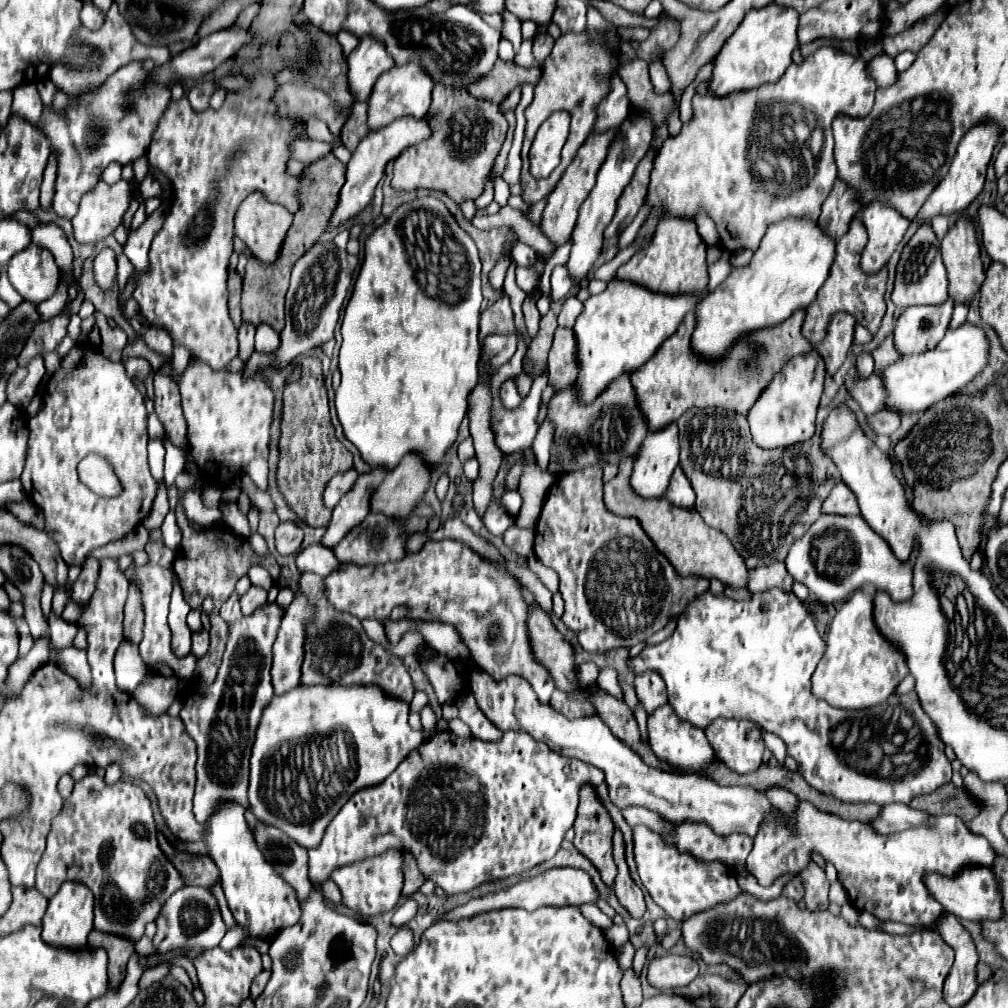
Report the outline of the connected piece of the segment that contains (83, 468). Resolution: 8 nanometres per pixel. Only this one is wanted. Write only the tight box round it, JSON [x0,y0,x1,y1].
[78,454,122,498]

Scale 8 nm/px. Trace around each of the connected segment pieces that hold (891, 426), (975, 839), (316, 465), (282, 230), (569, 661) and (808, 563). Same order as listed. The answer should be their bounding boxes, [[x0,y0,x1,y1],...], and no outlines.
[[866,410,900,436],[746,802,996,926],[276,356,352,526],[236,192,292,264],[528,606,578,690],[786,514,912,602]]

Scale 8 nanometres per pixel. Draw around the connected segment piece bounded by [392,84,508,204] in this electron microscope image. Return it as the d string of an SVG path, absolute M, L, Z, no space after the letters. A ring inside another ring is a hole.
M436 86L436 92L440 94L438 96L438 102L434 102L434 106L430 108L430 128L434 130L430 140L414 146L414 148L408 148L404 150L396 162L394 162L394 178L392 178L392 188L394 190L418 190L418 188L426 188L426 190L440 190L444 192L448 198L452 198L456 204L462 204L464 200L476 200L478 196L482 196L484 192L484 186L486 186L486 180L488 180L488 174L490 170L494 168L494 160L504 144L504 138L506 138L506 130L508 130L508 120L506 116L500 112L498 104L494 102L488 102L488 100L478 100L478 98L470 98L468 92L458 92L458 104L454 106L454 100L456 100L456 94L454 94L454 88L446 88L446 86ZM444 112L450 112L452 116L458 112L458 142L454 144L450 140L450 134L454 132L452 130L452 122L454 118L436 118L436 116L442 116Z

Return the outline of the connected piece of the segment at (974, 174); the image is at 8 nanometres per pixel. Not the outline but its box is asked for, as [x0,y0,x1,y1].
[918,122,1002,222]

